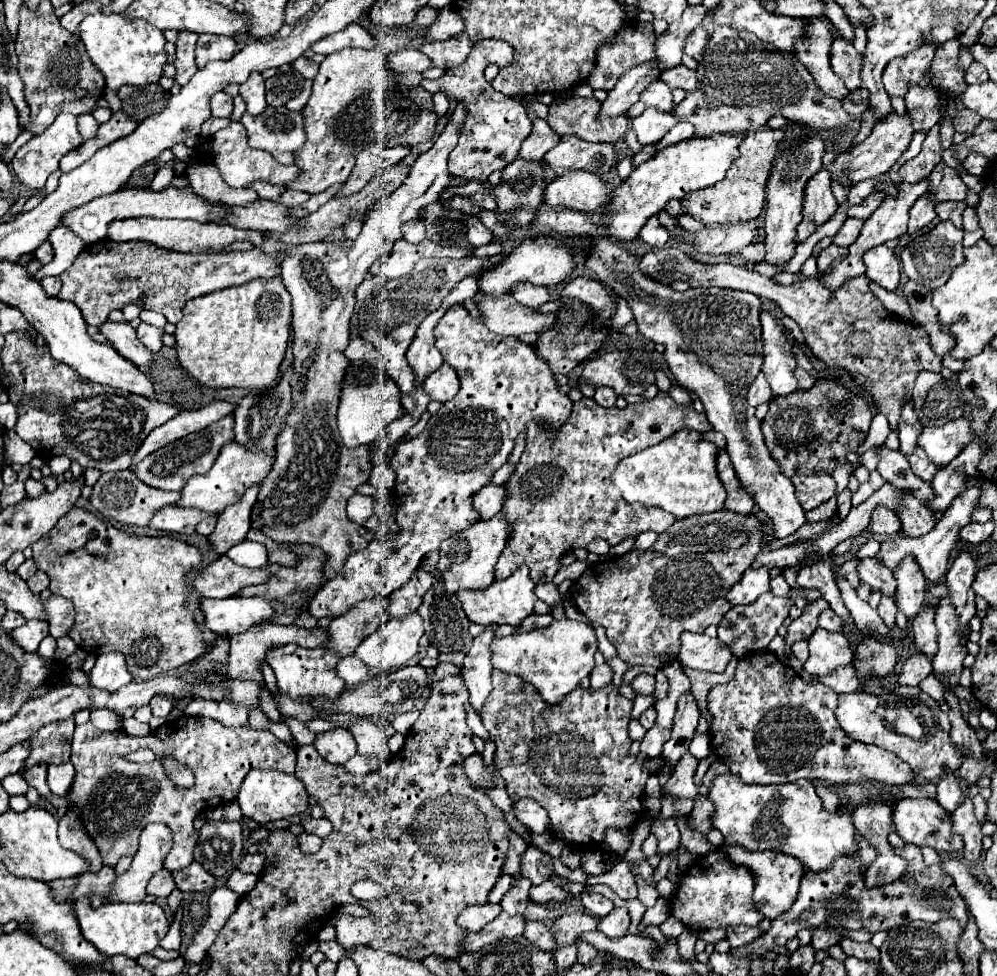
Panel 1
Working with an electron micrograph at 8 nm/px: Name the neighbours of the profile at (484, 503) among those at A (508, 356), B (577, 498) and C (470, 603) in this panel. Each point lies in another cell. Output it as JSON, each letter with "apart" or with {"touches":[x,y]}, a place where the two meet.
{"A":{"touches":[473,499]},"B":{"touches":[506,497]},"C":"apart"}

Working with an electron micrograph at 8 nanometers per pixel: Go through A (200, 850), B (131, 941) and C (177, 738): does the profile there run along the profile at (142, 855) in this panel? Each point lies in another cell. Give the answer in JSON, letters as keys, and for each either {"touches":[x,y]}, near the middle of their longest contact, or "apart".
{"A":"apart","B":{"touches":[123,901]},"C":{"touches":[171,833]}}

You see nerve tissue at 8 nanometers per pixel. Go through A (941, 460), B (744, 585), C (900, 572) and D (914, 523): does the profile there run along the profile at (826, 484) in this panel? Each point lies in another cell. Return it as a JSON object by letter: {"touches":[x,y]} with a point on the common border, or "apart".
{"A":"apart","B":"apart","C":"apart","D":"apart"}

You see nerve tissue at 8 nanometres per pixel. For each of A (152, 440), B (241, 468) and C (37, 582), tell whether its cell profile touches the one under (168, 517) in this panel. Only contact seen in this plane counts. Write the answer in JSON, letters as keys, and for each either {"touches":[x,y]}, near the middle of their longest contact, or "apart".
{"A":"apart","B":{"touches":[196,508]},"C":"apart"}

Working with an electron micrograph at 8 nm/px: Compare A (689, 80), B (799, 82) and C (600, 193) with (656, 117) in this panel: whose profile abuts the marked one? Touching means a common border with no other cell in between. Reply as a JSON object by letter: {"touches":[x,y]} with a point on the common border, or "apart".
{"A":"apart","B":{"touches":[677,116]},"C":"apart"}

